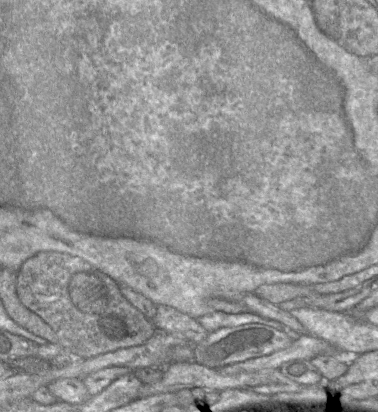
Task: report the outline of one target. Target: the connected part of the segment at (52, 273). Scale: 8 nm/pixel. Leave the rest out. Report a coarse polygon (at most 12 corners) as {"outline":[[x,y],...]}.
{"outline":[[46,251],[16,292],[83,359],[158,332],[114,279]]}

